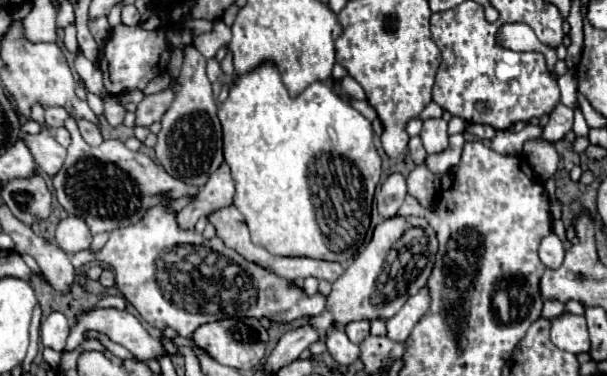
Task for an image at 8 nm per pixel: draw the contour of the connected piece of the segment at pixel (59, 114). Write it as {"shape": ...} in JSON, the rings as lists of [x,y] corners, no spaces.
{"shape":[[[53,106],[45,108],[45,124],[47,124],[47,126],[59,128],[65,118],[69,118],[69,114],[67,114],[63,108],[53,108]]]}

